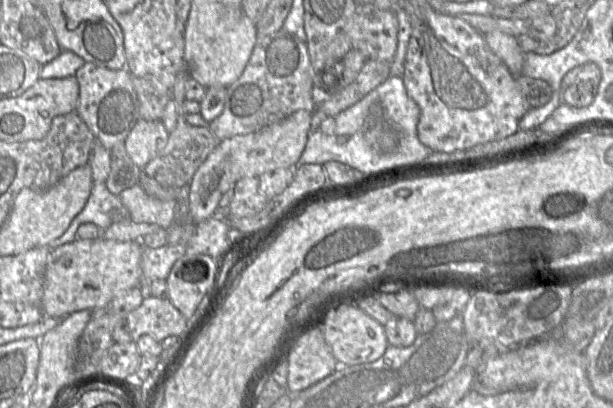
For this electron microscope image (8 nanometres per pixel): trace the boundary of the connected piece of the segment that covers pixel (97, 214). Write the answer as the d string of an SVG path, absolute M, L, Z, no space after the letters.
M106 182L94 183L82 211L71 221L64 234L50 241L47 246L54 249L74 241L77 229L83 223L93 223L103 231L122 219L131 218L119 197L107 189Z

